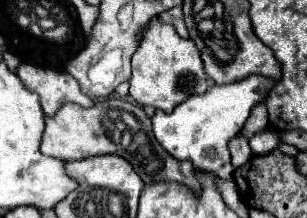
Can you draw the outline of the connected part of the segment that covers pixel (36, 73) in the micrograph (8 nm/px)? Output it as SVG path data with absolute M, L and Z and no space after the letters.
M20 64L16 74L28 90L40 94L42 110L46 116L54 116L66 102L74 102L86 108L94 106L94 100L82 94L78 82L68 72Z

